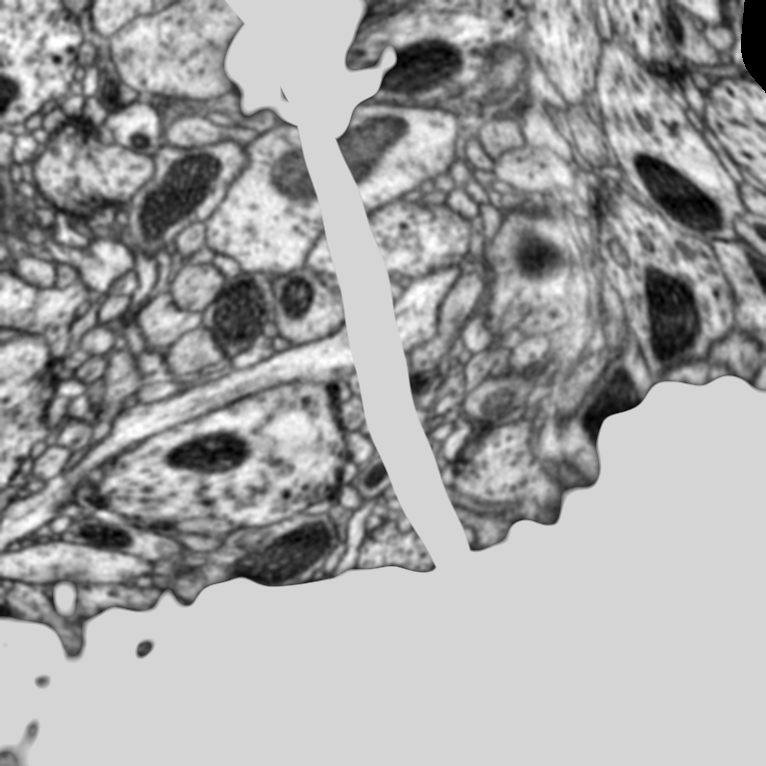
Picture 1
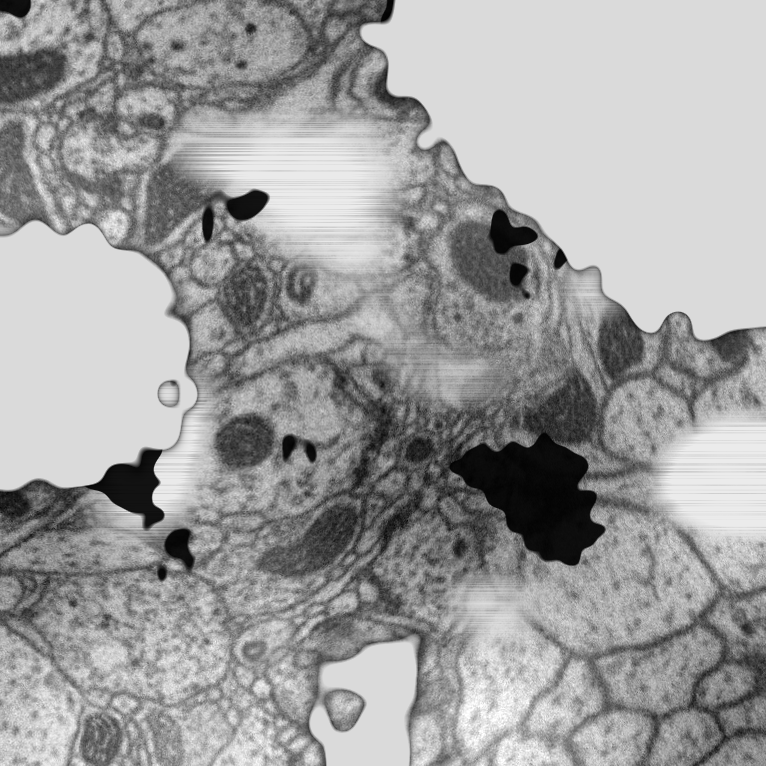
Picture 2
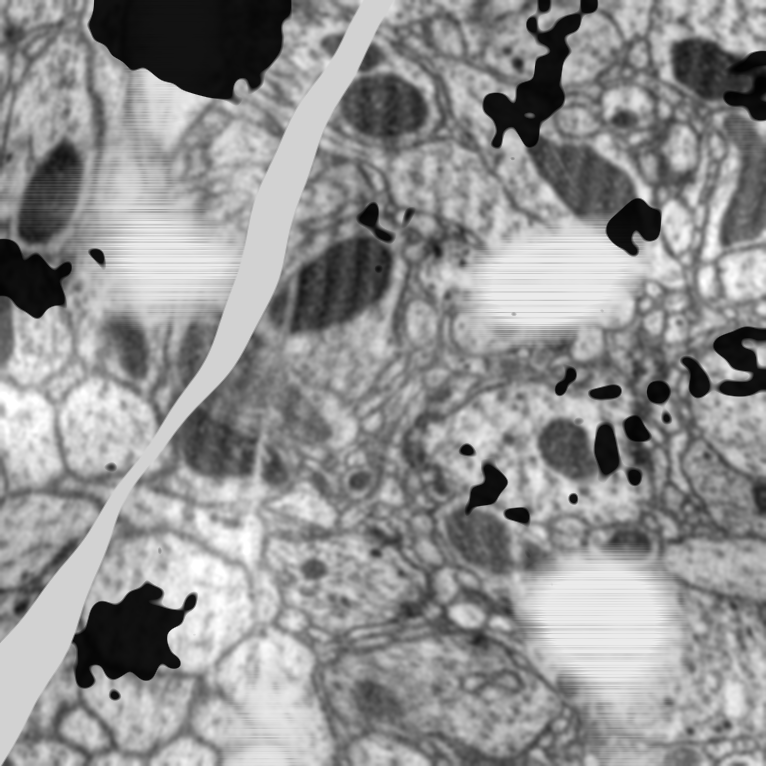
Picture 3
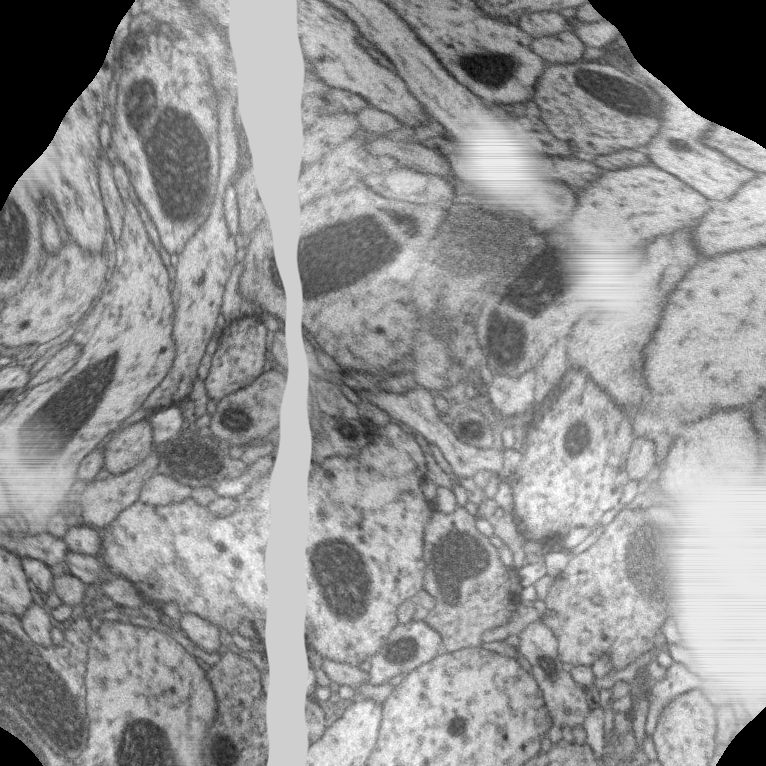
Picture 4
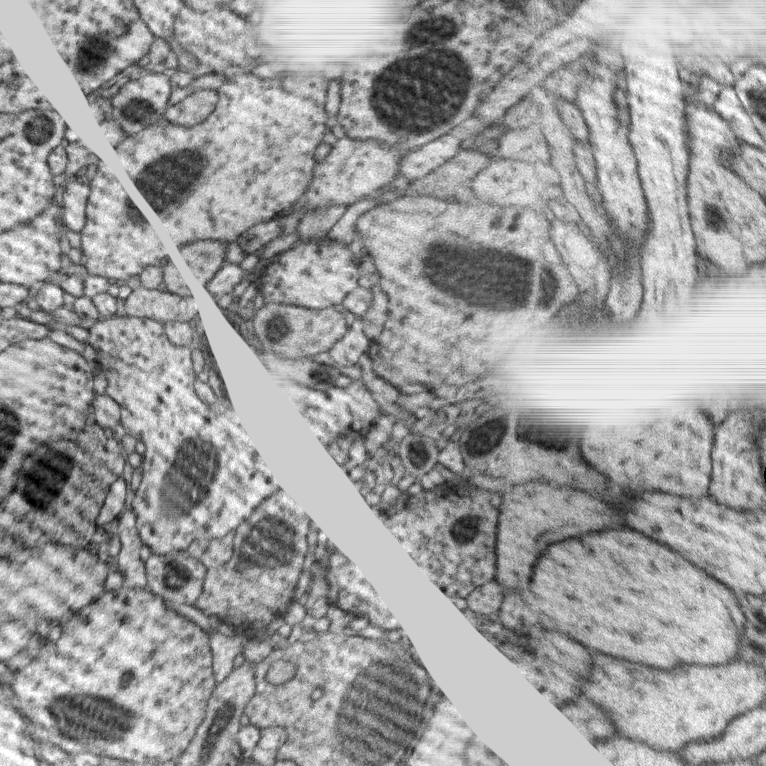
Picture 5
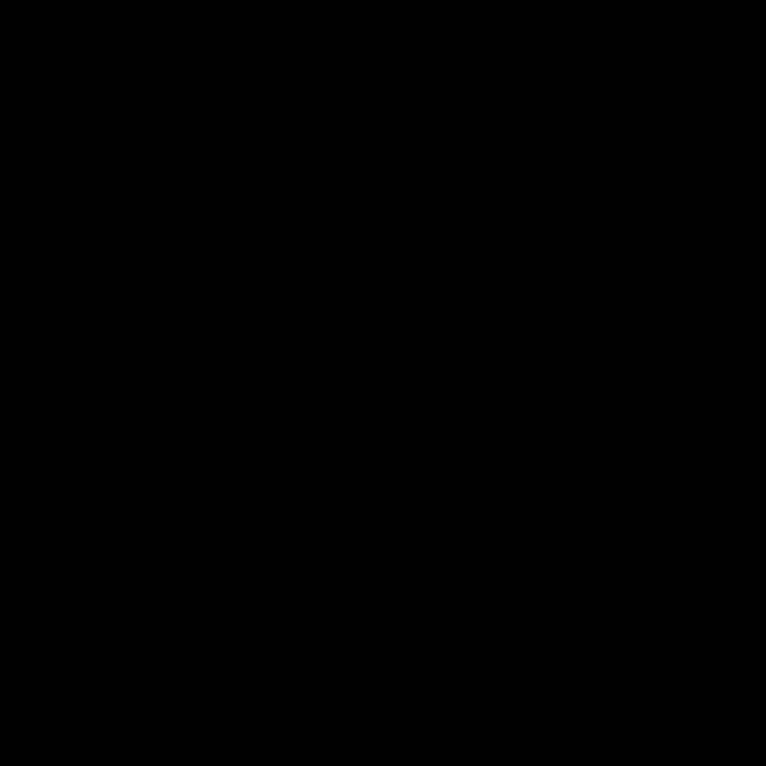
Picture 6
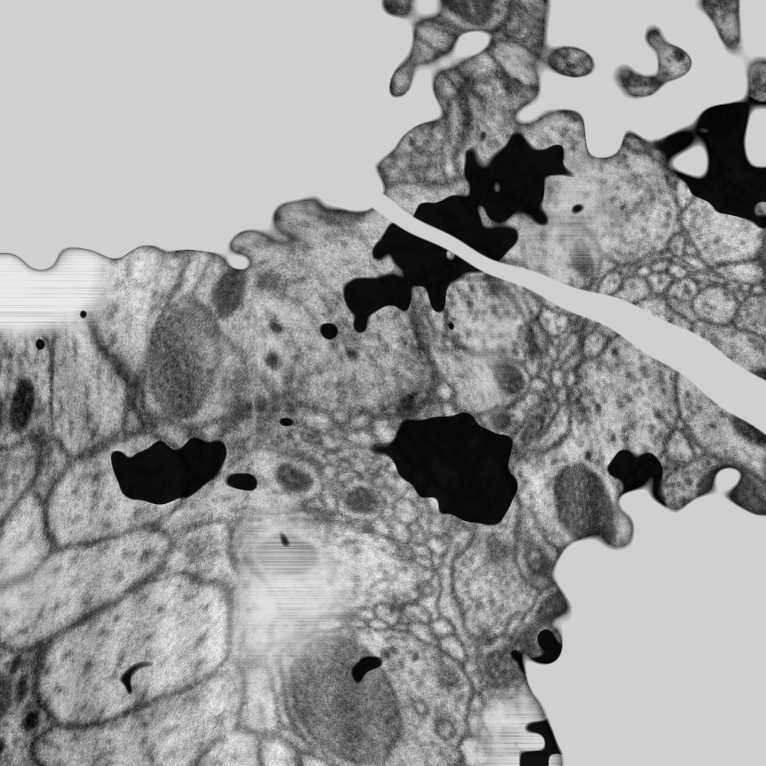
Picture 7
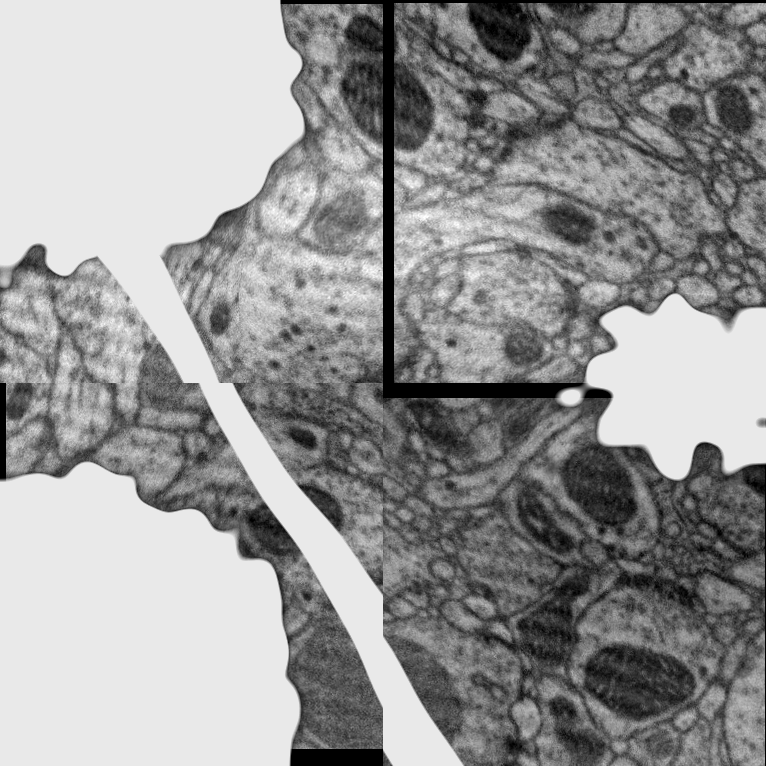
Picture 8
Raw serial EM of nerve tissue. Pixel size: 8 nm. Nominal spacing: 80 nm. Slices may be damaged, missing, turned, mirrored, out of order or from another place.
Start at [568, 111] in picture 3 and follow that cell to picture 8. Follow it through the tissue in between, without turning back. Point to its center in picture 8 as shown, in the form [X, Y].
[593, 113]

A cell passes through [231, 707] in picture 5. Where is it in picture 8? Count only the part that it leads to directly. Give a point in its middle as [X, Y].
[570, 751]

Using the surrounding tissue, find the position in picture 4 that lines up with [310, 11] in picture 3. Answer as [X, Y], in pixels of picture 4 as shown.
[135, 46]

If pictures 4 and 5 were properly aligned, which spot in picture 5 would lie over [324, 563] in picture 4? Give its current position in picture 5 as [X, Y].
[196, 447]

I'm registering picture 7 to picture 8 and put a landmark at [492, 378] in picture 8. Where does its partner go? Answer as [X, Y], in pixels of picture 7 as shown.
[490, 412]

